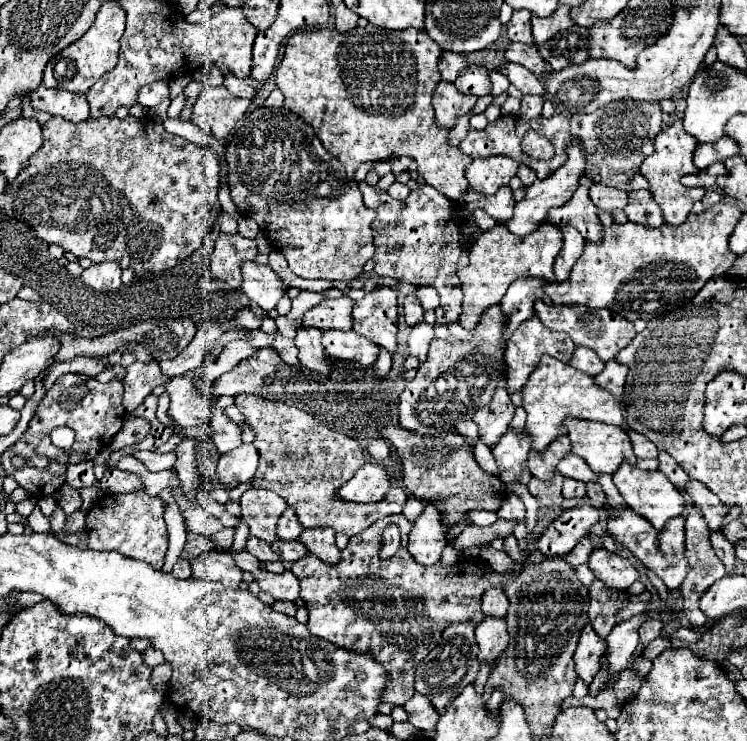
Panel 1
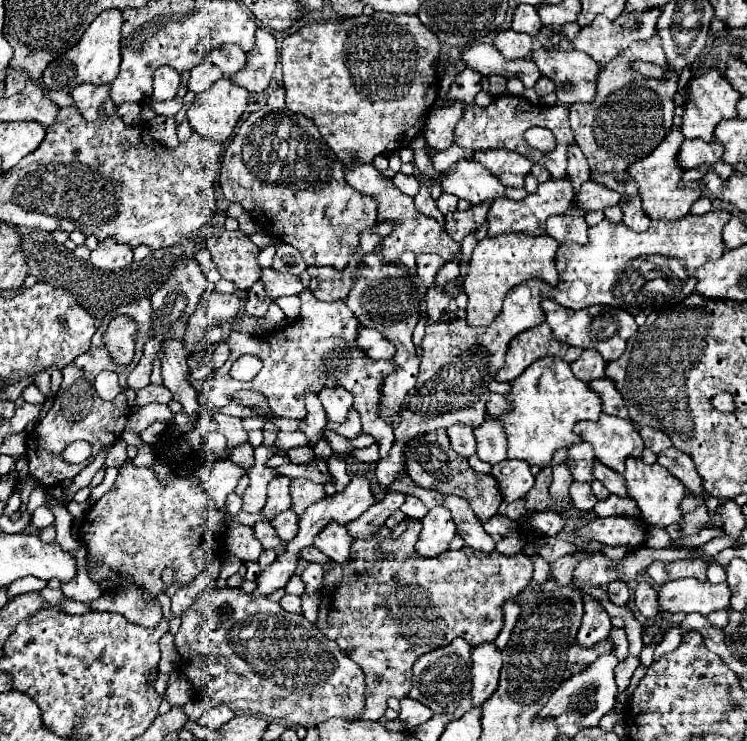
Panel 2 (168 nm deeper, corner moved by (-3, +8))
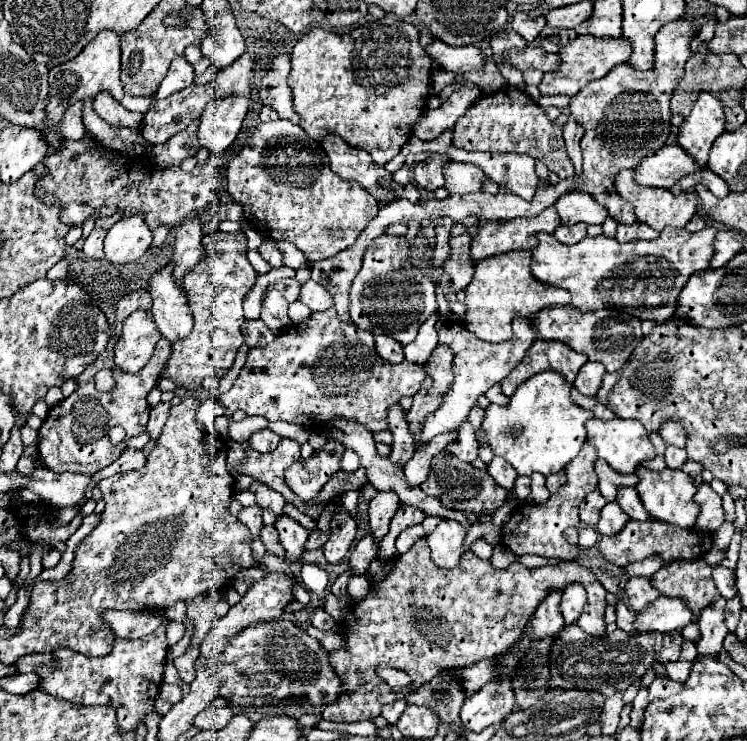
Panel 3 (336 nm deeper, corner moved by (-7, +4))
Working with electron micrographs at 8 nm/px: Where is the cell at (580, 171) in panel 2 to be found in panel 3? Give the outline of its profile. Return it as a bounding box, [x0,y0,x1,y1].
[564,116,582,174]

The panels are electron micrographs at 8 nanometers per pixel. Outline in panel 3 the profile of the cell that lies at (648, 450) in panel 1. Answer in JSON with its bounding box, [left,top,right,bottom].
[658,422,686,448]

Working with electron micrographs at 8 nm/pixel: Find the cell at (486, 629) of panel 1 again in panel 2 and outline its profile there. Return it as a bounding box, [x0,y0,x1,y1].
[470,644,502,708]

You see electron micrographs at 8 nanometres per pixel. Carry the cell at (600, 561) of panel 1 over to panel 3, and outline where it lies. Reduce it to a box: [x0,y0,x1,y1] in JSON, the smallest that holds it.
[562,582,586,624]

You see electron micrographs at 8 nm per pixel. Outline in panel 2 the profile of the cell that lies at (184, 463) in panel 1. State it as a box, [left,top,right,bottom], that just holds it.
[162,340,200,414]

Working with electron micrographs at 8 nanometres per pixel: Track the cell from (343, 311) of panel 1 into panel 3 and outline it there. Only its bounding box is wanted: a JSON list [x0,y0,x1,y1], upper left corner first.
[220,310,426,434]

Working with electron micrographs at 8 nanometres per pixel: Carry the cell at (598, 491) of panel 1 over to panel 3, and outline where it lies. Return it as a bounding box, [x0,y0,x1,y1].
[596,500,630,536]

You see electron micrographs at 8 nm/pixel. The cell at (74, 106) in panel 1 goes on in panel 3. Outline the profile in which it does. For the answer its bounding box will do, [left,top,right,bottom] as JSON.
[92,92,144,126]

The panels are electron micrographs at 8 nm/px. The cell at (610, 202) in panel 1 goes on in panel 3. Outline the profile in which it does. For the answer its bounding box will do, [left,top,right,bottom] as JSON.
[556,190,608,226]

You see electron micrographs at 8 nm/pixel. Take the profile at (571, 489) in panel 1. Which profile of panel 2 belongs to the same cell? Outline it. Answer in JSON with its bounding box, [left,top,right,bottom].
[570,482,598,512]

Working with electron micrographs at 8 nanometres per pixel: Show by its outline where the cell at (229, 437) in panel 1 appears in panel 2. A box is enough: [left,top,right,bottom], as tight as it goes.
[230,444,254,472]

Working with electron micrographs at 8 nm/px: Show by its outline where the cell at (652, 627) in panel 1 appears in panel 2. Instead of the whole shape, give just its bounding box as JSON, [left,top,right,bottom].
[634,582,658,618]

